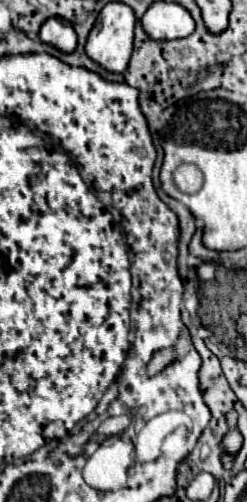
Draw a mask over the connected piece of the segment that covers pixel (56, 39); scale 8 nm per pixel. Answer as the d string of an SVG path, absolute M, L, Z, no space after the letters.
M58 16L48 18L42 24L38 38L46 44L56 46L62 52L74 52L74 48L76 48L76 32L74 32L72 24L68 24L68 20L60 20Z

